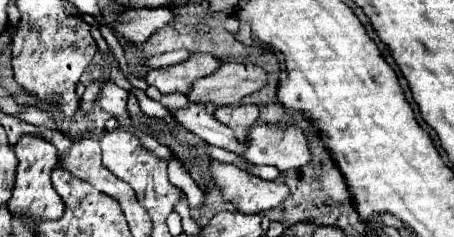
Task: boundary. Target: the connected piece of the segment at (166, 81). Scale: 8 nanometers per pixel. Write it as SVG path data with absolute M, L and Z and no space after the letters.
M190 54L190 58L180 64L148 70L144 80L164 94L174 90L186 94L196 78L212 74L216 68L220 68L220 64L222 62L210 54Z

